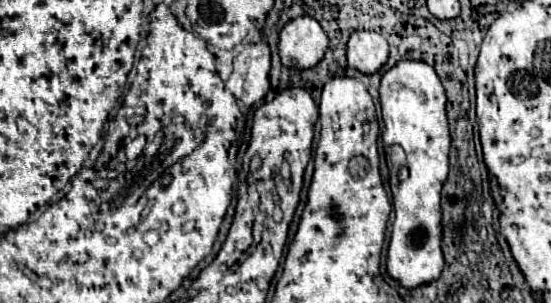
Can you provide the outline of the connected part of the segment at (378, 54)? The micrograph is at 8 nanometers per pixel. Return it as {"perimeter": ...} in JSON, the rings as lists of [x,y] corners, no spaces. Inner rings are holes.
{"perimeter":[[[353,32],[347,42],[349,66],[363,72],[375,74],[389,58],[389,44],[377,32]]]}

